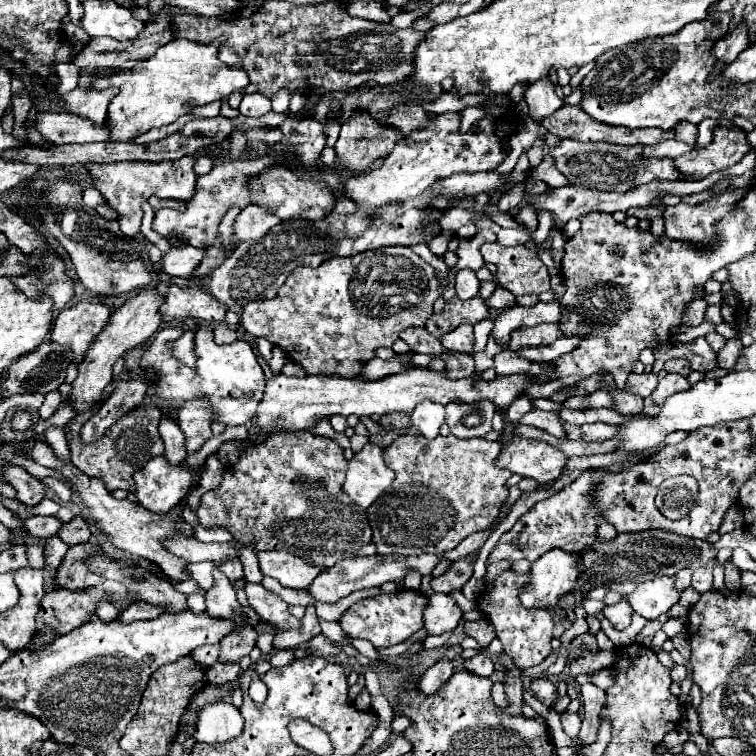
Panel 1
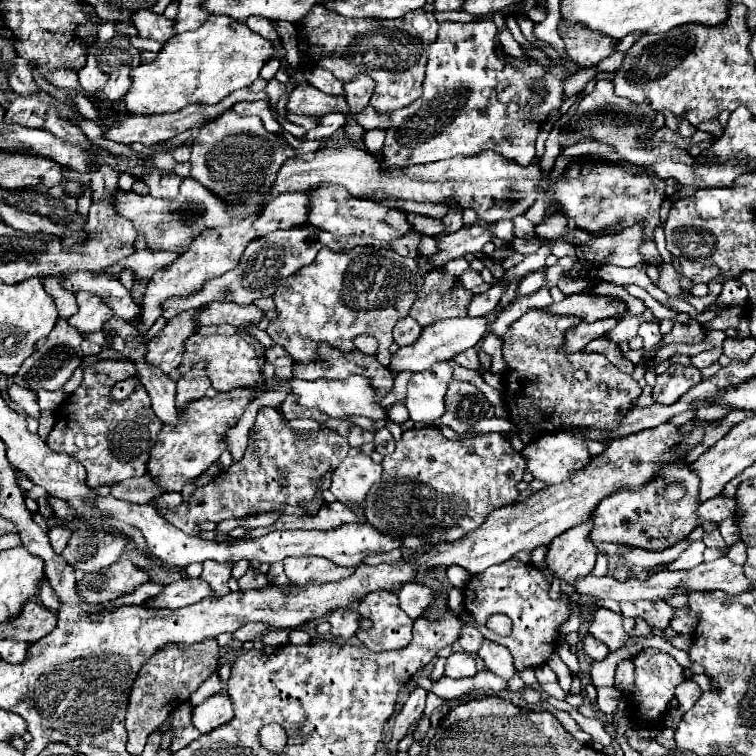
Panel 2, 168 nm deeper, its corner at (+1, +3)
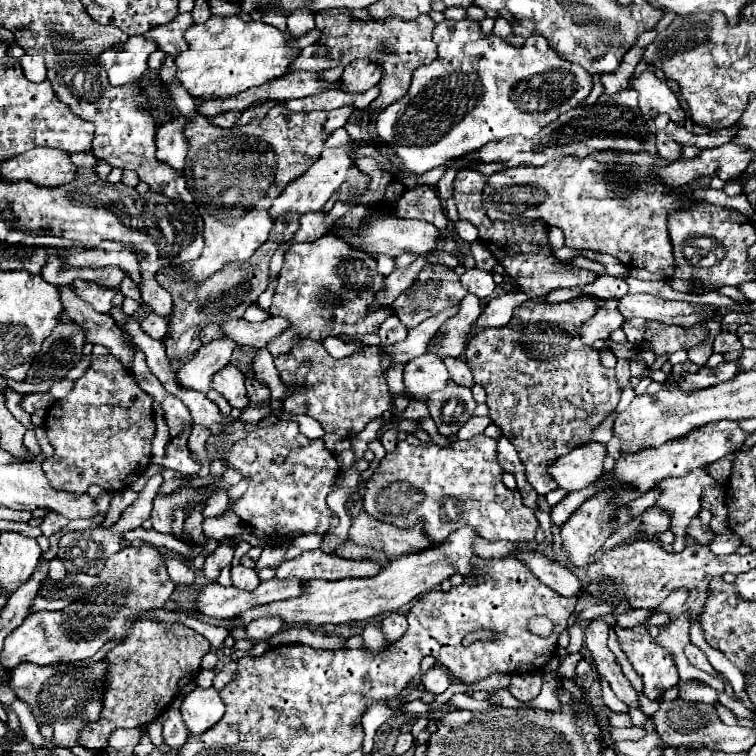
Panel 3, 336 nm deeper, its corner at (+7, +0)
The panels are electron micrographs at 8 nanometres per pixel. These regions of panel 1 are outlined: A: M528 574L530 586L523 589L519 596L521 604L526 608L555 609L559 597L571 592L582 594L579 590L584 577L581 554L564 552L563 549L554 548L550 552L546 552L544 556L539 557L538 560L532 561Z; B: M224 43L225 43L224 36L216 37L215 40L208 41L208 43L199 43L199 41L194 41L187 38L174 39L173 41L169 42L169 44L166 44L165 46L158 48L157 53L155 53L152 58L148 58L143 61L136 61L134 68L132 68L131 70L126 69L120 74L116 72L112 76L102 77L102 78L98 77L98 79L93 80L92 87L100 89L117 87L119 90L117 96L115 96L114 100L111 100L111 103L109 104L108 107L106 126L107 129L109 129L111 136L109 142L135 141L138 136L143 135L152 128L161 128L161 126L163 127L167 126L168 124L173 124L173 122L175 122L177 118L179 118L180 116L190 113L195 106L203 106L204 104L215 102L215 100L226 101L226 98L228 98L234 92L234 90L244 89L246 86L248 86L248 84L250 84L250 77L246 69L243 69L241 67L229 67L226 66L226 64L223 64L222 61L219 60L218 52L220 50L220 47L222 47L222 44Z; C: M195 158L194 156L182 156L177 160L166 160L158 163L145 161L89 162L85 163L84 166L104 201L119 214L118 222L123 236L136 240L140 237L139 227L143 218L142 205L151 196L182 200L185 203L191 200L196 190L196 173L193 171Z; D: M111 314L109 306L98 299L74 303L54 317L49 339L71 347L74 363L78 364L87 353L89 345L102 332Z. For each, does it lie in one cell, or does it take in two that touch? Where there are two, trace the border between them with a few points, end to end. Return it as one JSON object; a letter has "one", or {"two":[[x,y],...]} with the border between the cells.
{"A":"one","B":"one","C":"one","D":"one"}

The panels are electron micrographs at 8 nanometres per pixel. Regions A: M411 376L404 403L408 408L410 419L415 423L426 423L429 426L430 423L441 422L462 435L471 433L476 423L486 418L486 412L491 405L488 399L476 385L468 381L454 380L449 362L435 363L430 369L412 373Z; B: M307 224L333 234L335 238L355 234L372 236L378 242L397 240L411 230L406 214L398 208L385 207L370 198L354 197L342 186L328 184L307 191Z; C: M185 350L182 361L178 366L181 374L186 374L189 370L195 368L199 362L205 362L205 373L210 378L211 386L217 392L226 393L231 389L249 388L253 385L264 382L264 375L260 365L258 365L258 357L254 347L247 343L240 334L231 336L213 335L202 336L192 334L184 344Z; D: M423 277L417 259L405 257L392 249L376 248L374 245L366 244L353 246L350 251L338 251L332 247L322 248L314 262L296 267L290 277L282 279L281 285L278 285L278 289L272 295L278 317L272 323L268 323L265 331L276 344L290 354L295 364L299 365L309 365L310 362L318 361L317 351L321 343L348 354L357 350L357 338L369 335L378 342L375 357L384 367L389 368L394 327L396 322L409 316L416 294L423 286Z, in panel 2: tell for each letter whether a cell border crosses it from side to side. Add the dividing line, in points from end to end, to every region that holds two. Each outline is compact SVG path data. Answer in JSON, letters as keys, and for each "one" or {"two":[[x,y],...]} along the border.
{"A":{"two":[[452,377],[446,387],[444,395],[445,411],[438,419],[439,421]]},"B":"one","C":"one","D":"one"}

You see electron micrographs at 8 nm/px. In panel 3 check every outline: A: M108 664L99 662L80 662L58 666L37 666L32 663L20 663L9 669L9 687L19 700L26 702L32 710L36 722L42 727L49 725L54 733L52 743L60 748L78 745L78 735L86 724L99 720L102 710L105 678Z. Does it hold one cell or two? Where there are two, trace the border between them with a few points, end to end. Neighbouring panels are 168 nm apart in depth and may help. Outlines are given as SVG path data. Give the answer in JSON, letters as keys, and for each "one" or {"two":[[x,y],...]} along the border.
{"A":"one"}

